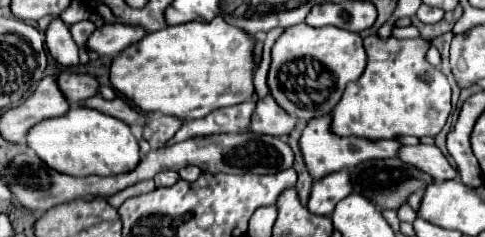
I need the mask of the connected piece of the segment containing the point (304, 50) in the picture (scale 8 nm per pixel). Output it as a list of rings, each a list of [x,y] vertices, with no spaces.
[[[307,23],[293,25],[273,45],[273,61],[269,69],[269,91],[283,111],[291,117],[311,121],[327,117],[339,103],[349,81],[361,77],[365,69],[365,49],[359,33],[337,27],[309,27]]]

